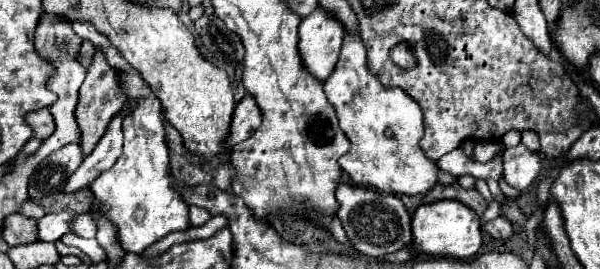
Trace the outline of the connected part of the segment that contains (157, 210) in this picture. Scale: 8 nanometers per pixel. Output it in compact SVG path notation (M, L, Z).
M73 23L73 29L83 39L91 41L105 53L107 63L117 71L119 87L123 89L127 103L121 109L123 115L123 153L117 163L101 173L91 185L93 195L101 201L103 215L117 225L119 243L127 253L143 253L151 243L159 241L171 231L189 229L189 207L171 189L169 177L169 149L165 141L165 127L161 119L161 103L155 93L141 81L139 73L121 57L111 41L93 29L89 23Z

